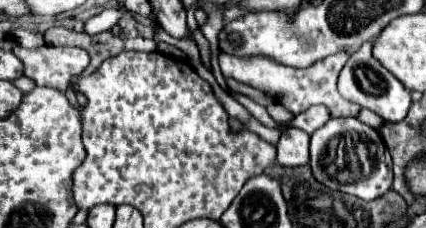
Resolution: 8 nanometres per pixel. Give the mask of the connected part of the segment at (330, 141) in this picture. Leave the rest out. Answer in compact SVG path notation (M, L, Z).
M334 117L310 137L310 169L318 183L374 201L392 189L392 159L380 133L356 117Z

